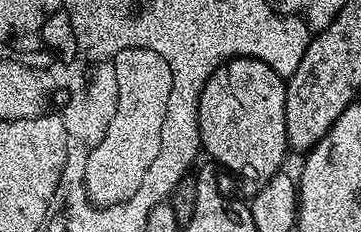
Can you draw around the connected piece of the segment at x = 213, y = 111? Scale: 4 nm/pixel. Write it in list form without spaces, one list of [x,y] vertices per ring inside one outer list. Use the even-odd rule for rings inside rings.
[[[230,59],[223,63],[205,81],[205,89],[199,98],[197,126],[202,150],[216,159],[220,168],[228,167],[235,175],[248,179],[254,185],[262,185],[280,174],[283,158],[289,152],[285,129],[285,97],[287,85],[284,76],[278,75],[265,61],[260,59]]]

